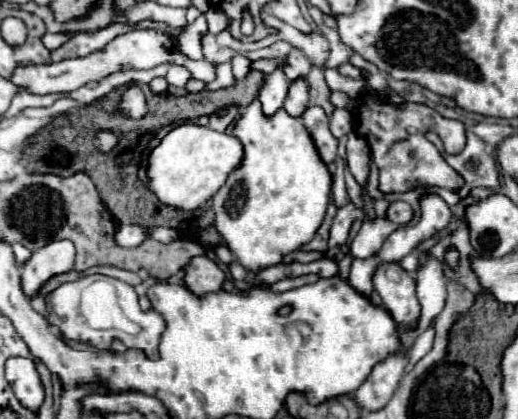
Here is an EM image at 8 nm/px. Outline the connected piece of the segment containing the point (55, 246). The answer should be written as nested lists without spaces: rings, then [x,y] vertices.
[[[69,240],[49,242],[35,250],[23,266],[23,294],[27,294],[27,298],[31,298],[31,294],[39,294],[39,286],[43,286],[43,282],[51,280],[55,274],[73,270],[73,260],[75,248]]]

